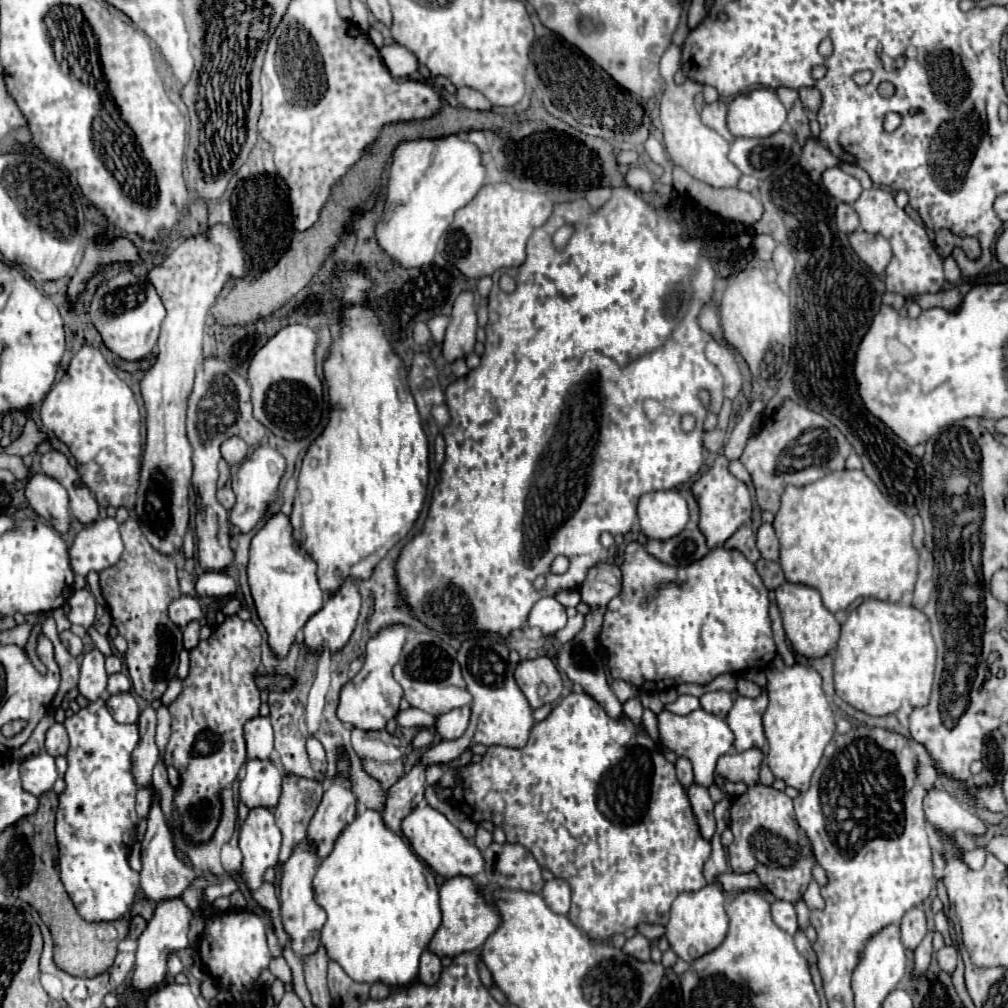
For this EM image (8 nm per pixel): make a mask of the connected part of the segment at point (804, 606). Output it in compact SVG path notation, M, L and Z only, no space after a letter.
M786 582L776 590L776 602L782 614L786 638L790 640L790 646L796 654L806 658L822 658L836 648L838 636L840 636L840 624L834 618L834 614L824 608L818 590L810 586Z

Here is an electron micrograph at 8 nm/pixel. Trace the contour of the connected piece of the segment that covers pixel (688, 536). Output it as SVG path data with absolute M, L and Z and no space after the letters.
M688 528L670 540L648 540L646 550L658 560L672 566L692 564L694 560L700 560L702 556L708 554L704 534L700 530L688 530Z

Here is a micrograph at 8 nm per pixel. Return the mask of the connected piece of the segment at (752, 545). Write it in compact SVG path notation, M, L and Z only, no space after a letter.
M748 526L738 528L738 530L726 540L724 546L726 546L726 548L740 550L740 552L746 556L746 560L752 562L752 564L760 558L760 552L758 552L758 548L756 548L756 536L754 536L754 532L752 532Z

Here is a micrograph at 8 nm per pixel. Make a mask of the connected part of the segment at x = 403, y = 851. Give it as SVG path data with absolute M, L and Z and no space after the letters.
M364 810L344 828L330 856L318 864L314 874L314 900L328 914L320 932L320 944L328 958L338 962L352 980L366 984L382 982L394 988L406 986L418 978L420 954L428 948L428 942L440 926L438 886L432 870L426 868L408 842L384 826L380 812Z

